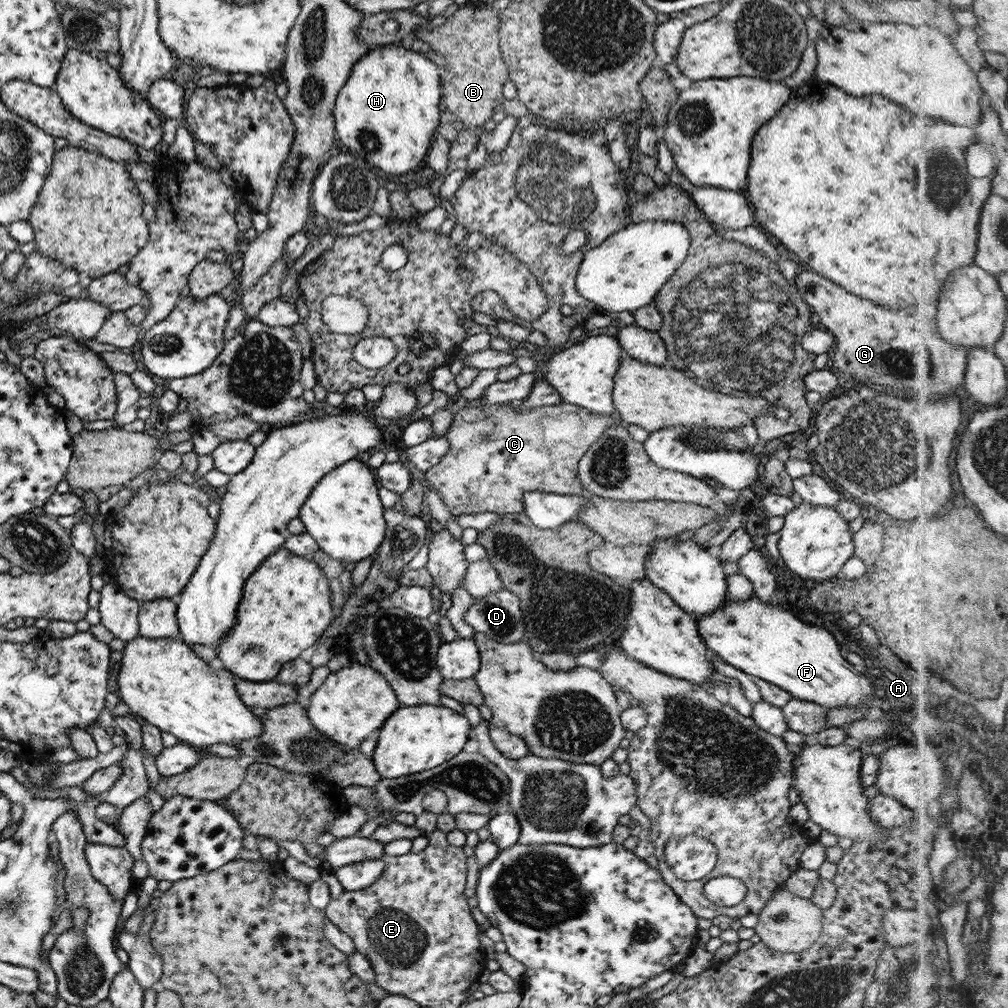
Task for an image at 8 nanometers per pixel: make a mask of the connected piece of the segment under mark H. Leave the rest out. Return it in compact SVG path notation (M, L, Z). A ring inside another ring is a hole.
M400 43L371 48L352 67L332 110L335 140L369 168L375 182L377 175L377 189L383 187L389 193L389 177L421 163L440 124L439 67ZM379 177L384 179L380 183Z

